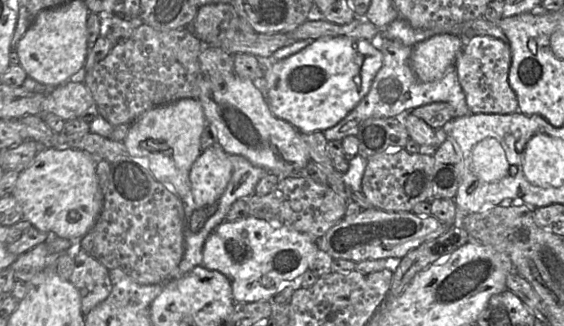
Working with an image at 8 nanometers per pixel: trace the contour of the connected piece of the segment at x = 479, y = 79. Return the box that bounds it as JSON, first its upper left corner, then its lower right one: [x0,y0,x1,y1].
[455,35,518,114]

